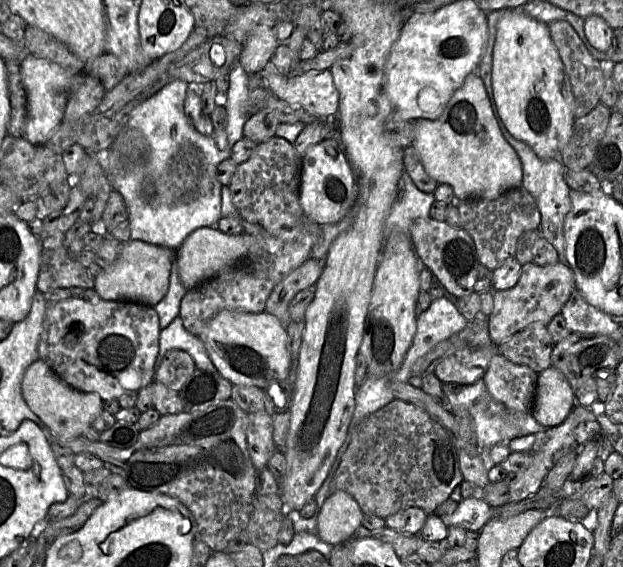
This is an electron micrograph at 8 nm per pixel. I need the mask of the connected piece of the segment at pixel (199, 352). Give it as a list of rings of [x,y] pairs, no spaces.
[[[178,316],[166,328],[160,331],[159,352],[154,365],[155,373],[161,364],[163,356],[171,349],[186,351],[193,358],[197,369],[206,371],[216,370],[202,340],[188,332]]]

